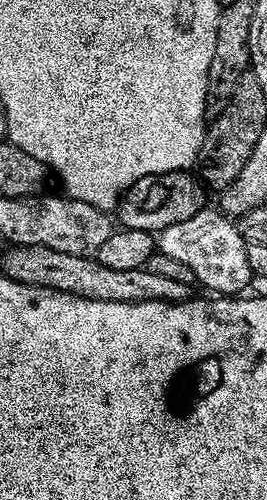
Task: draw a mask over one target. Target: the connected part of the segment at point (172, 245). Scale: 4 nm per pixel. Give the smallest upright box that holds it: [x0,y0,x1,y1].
[158,207,251,295]

